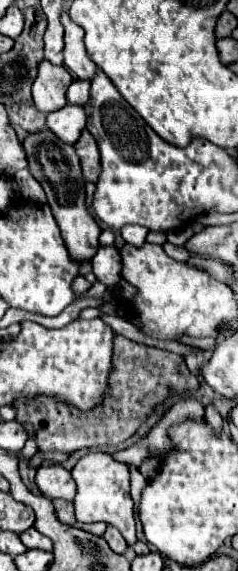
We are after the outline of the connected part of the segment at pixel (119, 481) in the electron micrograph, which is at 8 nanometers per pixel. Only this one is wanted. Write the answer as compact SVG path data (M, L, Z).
M89 453L79 459L75 465L75 483L77 483L77 495L73 499L75 503L75 515L81 523L109 523L117 527L125 541L133 545L137 541L135 537L135 519L133 519L133 499L129 499L129 469L125 463L117 463L107 453Z

